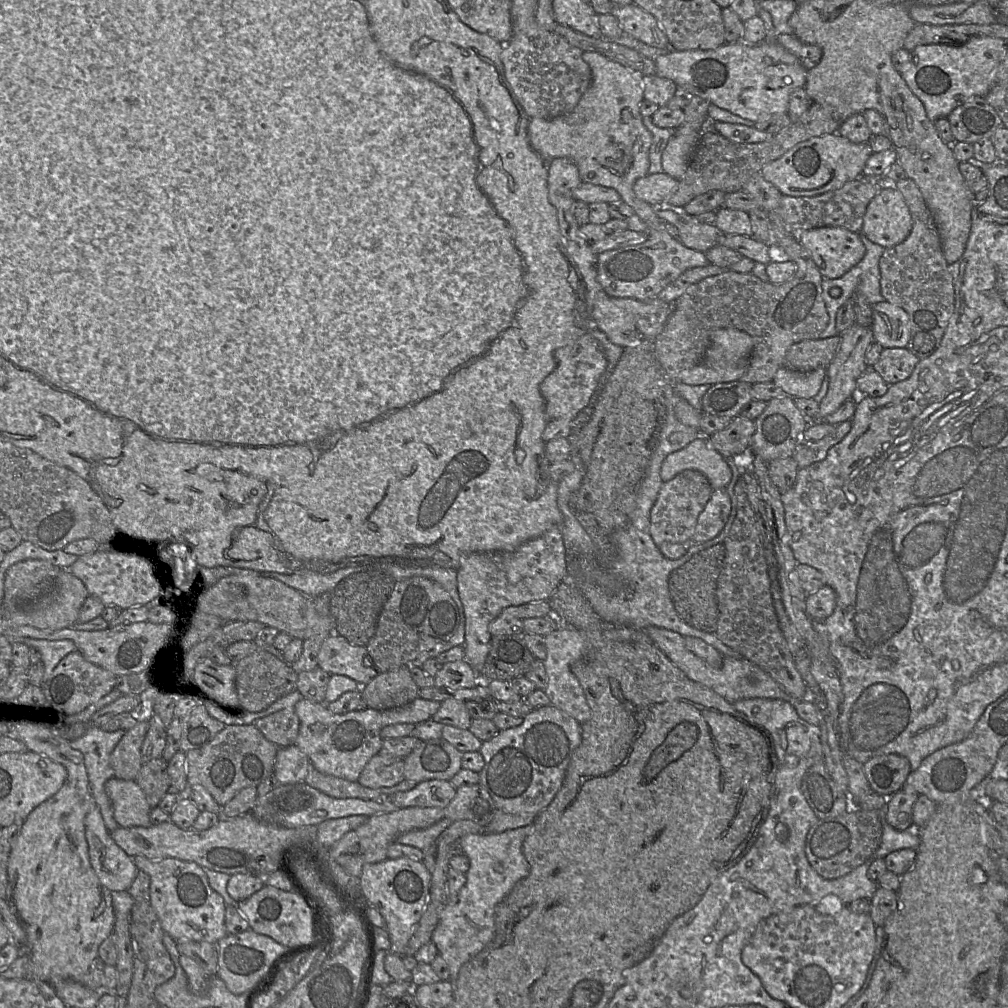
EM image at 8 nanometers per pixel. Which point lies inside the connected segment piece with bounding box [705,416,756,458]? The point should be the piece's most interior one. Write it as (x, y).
(736, 437)

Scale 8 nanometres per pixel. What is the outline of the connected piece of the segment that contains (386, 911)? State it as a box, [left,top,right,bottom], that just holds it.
[359,857,431,956]

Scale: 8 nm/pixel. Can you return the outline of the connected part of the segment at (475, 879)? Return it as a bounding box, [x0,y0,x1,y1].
[431,823,534,984]

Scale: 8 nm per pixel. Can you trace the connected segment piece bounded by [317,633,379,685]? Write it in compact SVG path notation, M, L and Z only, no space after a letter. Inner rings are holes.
M333 633L321 644L318 668L329 675L343 675L360 685L369 683L379 673L368 658L365 646L356 646Z

